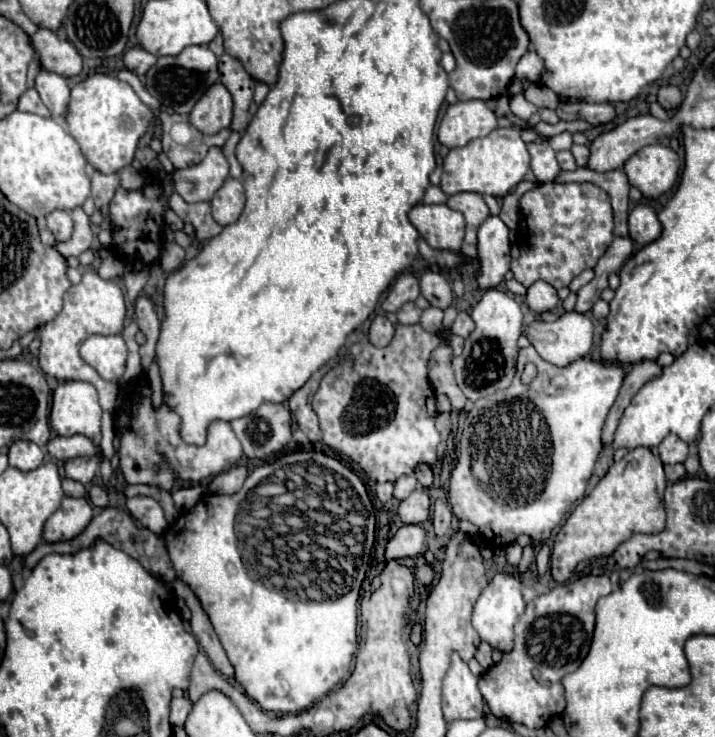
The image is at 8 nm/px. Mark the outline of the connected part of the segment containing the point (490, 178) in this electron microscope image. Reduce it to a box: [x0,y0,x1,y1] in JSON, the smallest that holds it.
[440,127,530,197]

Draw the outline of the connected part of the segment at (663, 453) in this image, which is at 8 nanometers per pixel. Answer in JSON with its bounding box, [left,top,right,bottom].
[658,435,688,465]

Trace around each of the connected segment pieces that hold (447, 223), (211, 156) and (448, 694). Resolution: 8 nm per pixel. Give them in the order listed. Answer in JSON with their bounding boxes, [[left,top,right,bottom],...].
[[408,205,464,251],[174,147,228,201],[442,655,484,721]]

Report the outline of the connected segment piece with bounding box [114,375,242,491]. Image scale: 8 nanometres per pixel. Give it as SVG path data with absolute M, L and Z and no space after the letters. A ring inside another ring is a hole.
M138 377L120 387L120 405L114 413L114 433L120 439L118 457L120 471L126 483L136 485L154 485L164 491L170 491L176 485L176 479L198 483L210 475L218 475L242 457L240 441L232 431L228 421L212 421L208 425L208 437L204 445L188 445L180 437L180 417L166 403L160 407L152 405L152 389L146 377ZM134 389L138 389L134 393Z

